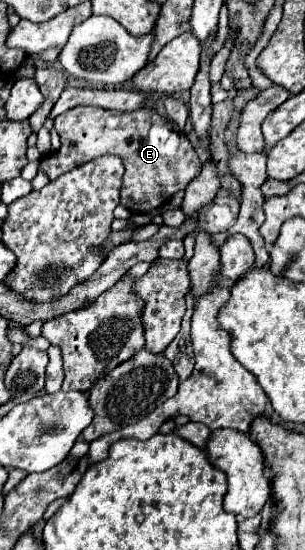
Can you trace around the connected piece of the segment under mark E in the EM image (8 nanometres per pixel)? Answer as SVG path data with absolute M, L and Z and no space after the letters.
M75 106L55 118L55 130L61 136L61 148L41 158L39 170L45 172L49 180L55 180L93 158L117 154L125 166L121 204L133 214L143 214L167 204L175 192L185 190L201 168L193 146L183 142L183 136L165 118L145 106L127 114L93 106Z

